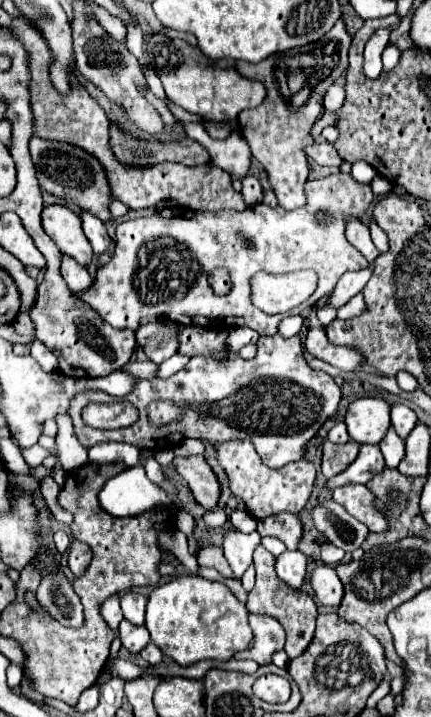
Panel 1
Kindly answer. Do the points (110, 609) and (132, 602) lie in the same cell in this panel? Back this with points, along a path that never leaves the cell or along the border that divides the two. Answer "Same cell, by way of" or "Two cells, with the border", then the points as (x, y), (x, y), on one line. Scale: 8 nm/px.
Two cells, with the border (120, 595), (119, 600), (120, 605), (122, 607), (122, 611), (124, 613), (124, 619)

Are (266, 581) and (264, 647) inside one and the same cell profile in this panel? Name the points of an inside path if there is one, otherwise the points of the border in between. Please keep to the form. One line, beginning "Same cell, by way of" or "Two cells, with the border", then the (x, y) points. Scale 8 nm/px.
Two cells, with the border (249, 614), (255, 613), (271, 615), (272, 617), (278, 619), (278, 621), (280, 621), (280, 623), (284, 626), (285, 629)

